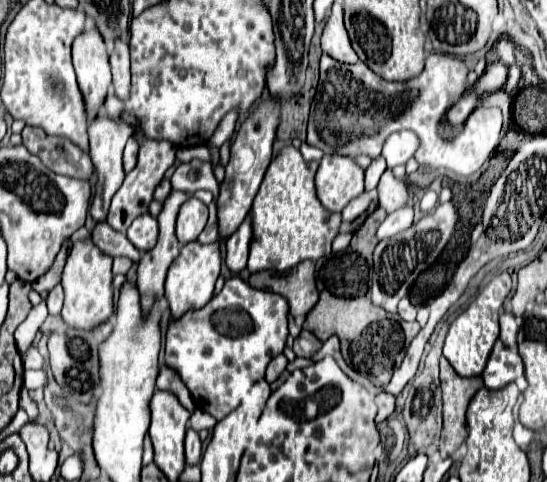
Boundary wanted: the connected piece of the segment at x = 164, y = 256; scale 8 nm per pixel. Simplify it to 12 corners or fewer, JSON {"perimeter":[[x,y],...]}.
{"perimeter":[[187,192],[161,202],[157,244],[141,256],[137,286],[149,310],[163,296],[165,274],[179,254],[175,218]]}

